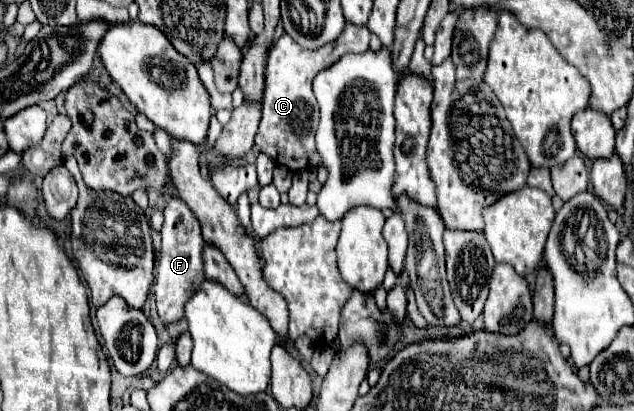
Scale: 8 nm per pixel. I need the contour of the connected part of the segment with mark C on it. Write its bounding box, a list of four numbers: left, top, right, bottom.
[255,23,369,171]

